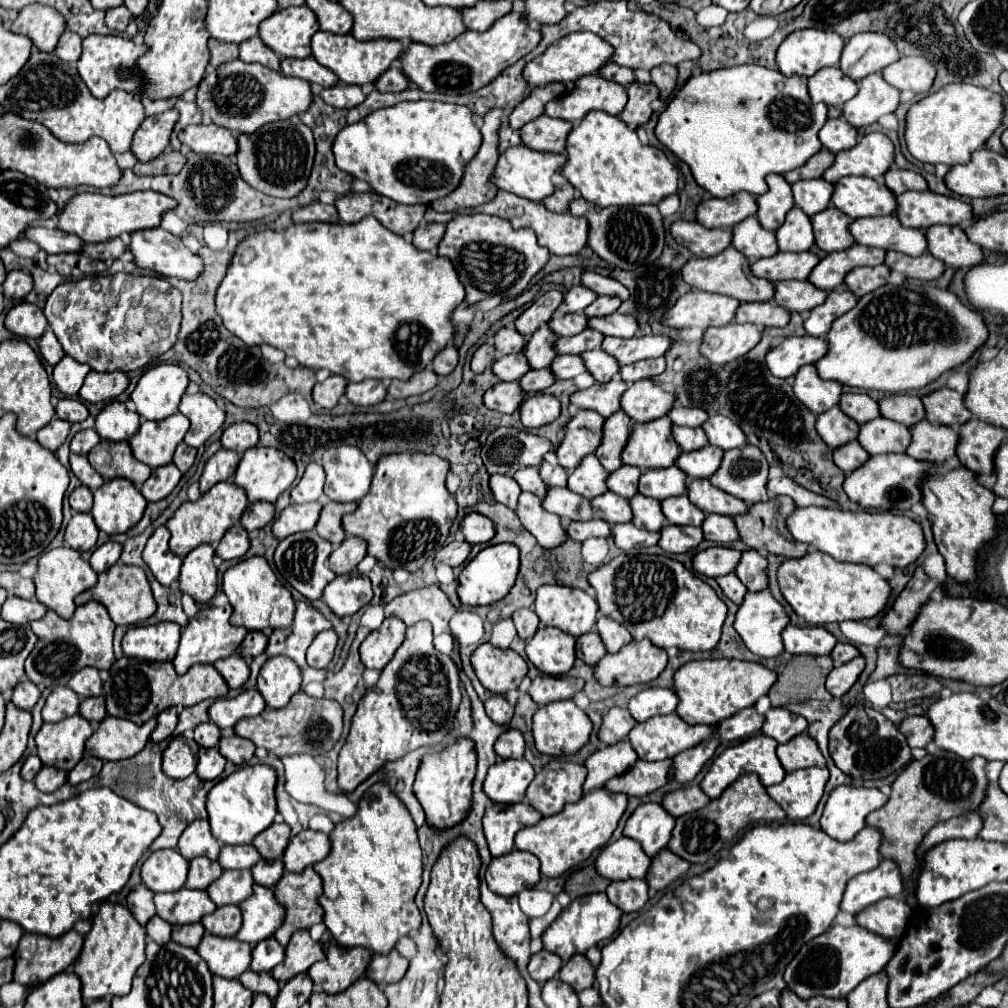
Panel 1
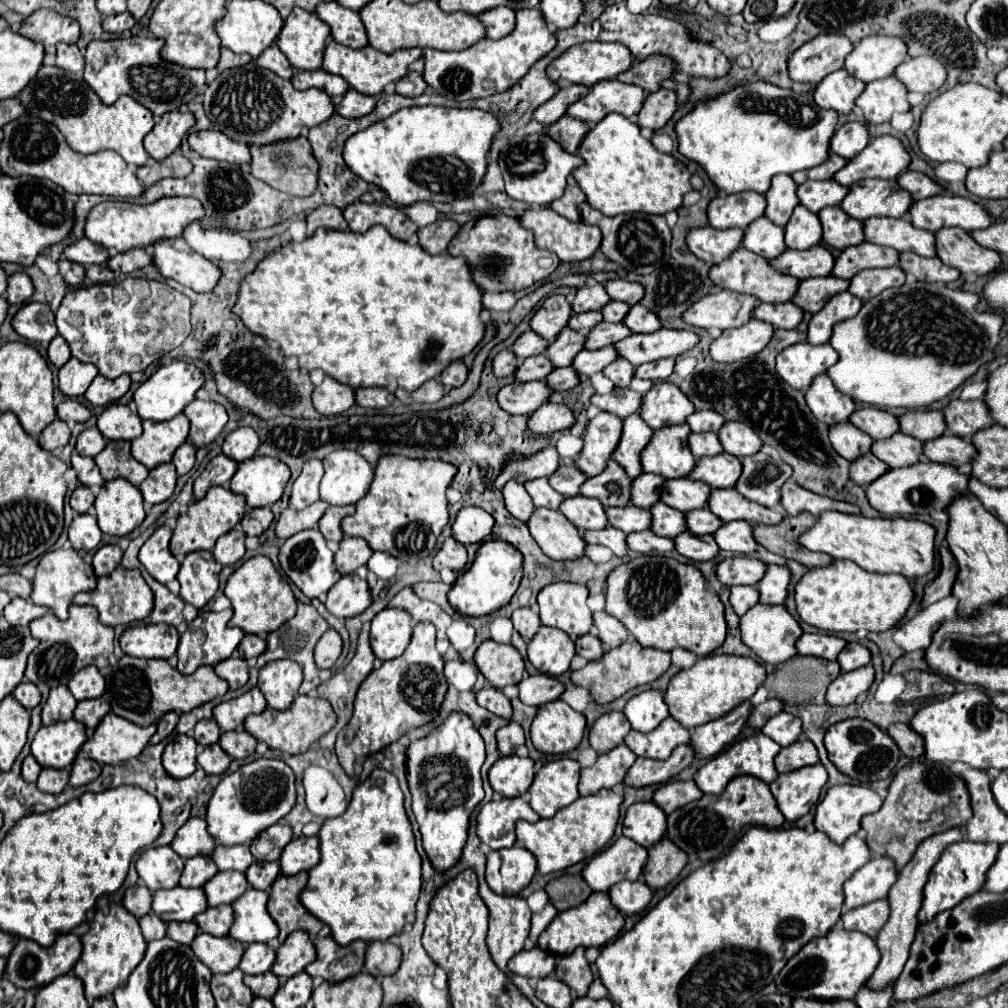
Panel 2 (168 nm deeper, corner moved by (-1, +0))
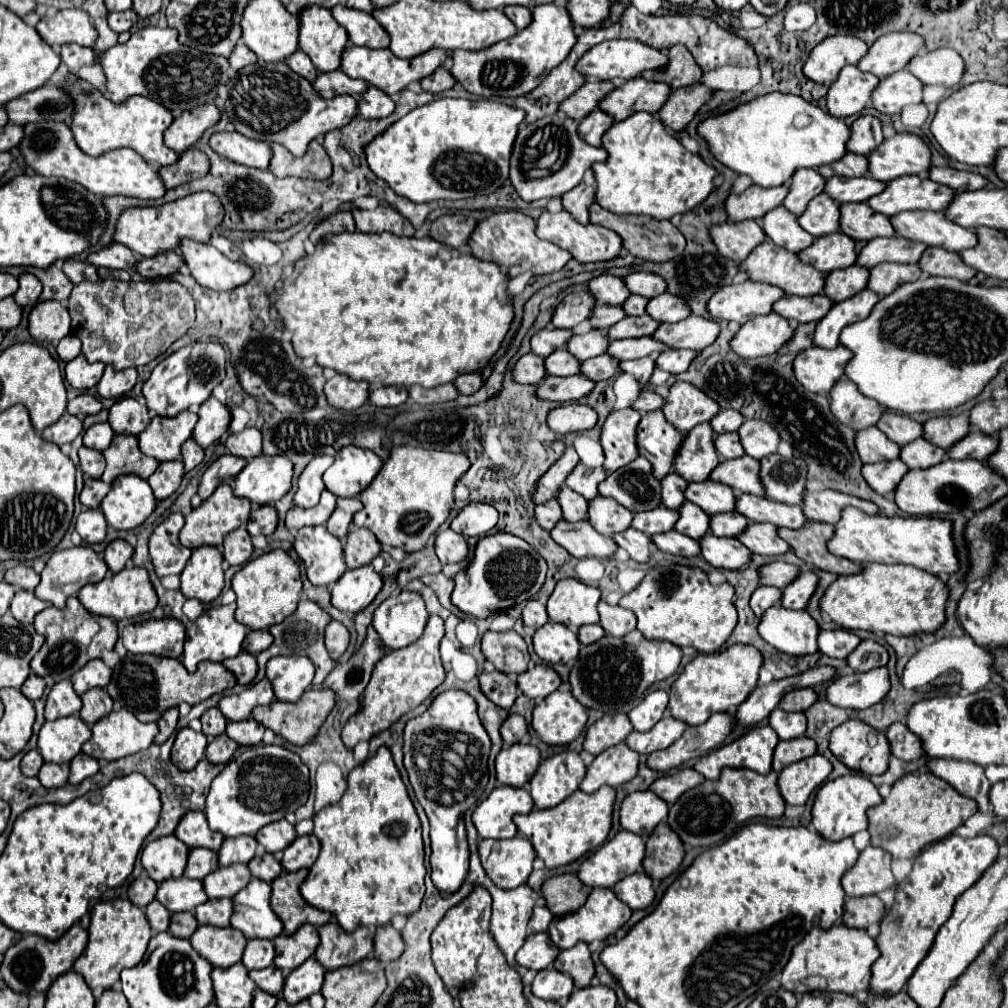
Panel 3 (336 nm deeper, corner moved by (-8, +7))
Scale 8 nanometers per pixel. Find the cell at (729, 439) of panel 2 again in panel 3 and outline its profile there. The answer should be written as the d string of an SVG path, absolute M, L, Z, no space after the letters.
M745 420L745 424L739 428L739 436L743 442L745 454L757 460L769 454L775 454L781 442L779 432L765 420Z

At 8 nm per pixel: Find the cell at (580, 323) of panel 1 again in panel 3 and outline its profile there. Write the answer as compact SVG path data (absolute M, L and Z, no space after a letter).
M597 306L595 314L591 314L589 322L593 328L601 328L601 330L609 330L613 324L617 324L619 320L623 320L627 314L623 308L619 306Z

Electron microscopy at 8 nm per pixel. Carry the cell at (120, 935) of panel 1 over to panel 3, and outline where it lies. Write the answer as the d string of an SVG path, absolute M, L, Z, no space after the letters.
M117 898L109 902L97 902L91 910L89 944L75 962L73 970L85 978L89 988L113 988L113 984L119 982L123 968L133 968L143 960L151 936L153 932L143 910L133 906L129 900Z

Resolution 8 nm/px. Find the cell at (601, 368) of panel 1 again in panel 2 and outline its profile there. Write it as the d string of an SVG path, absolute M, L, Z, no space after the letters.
M618 357L616 361L612 361L612 365L608 365L602 373L616 385L616 387L628 387L628 383L630 383L630 379L632 379L632 365L626 361L626 359L622 359L622 357Z

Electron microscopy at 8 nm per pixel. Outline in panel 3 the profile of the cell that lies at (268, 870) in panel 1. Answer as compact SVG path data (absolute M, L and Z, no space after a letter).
M259 852L251 862L249 862L249 870L251 870L251 874L255 876L255 878L259 878L259 880L265 880L265 882L271 882L271 880L275 880L279 874L281 874L281 864L279 864L279 860L273 856L273 854L269 854L269 852Z

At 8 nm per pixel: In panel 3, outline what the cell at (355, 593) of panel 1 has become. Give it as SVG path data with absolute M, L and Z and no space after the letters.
M371 564L347 570L331 590L331 604L343 612L357 614L373 602L381 586L383 580Z

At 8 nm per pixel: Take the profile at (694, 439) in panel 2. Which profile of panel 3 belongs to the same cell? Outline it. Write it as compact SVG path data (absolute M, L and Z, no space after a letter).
M717 434L715 436L715 448L719 450L719 454L729 460L729 458L741 458L745 454L739 434Z

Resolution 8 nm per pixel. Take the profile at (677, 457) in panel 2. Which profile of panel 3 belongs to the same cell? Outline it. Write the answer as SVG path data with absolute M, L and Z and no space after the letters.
M709 422L695 426L687 434L687 442L683 442L683 450L679 450L679 458L675 458L675 472L683 476L687 482L705 482L711 472L717 468L719 454L713 446L715 432Z

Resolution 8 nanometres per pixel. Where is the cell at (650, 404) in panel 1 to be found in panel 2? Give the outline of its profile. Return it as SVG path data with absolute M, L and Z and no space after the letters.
M668 381L654 383L652 389L642 397L640 405L640 417L652 429L684 423L692 411L694 405L688 401L688 397Z

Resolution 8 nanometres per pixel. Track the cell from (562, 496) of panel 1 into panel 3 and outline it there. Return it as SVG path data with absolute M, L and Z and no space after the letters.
M601 496L595 498L595 502L591 502L591 512L587 520L599 534L611 536L611 534L625 532L631 526L633 514L619 502Z

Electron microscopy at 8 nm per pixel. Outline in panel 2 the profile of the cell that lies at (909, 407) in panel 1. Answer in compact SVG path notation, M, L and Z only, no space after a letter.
M908 411L904 415L898 417L898 423L900 423L900 431L906 433L906 435L912 435L920 441L930 441L934 437L940 437L946 429L944 425L944 417L942 417L942 411Z

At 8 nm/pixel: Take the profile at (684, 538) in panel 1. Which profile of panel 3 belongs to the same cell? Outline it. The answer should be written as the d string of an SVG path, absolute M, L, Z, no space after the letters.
M707 534L699 540L701 556L715 568L721 570L741 570L751 562L751 550L743 546L737 538L719 538Z

